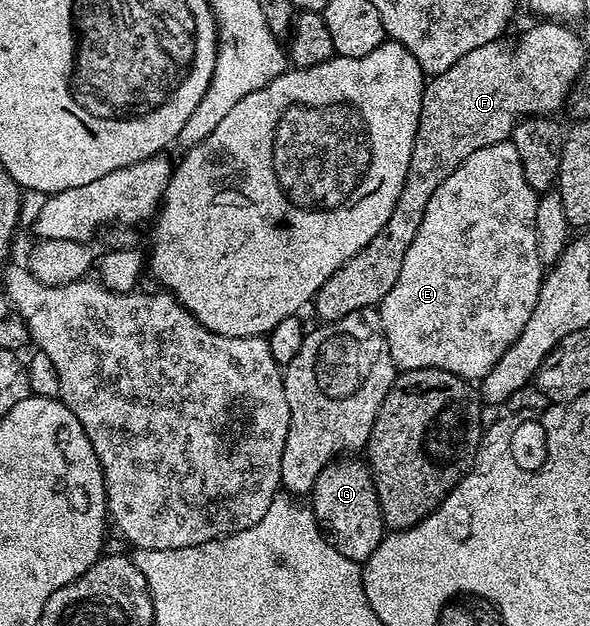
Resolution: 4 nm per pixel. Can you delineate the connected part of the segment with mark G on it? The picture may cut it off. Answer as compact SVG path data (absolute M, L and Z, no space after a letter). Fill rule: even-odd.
M344 455L330 461L321 471L321 475L317 475L317 483L309 494L309 504L315 512L315 518L319 520L320 529L329 538L331 545L337 547L341 555L345 555L345 559L365 563L383 542L383 516L366 460Z

